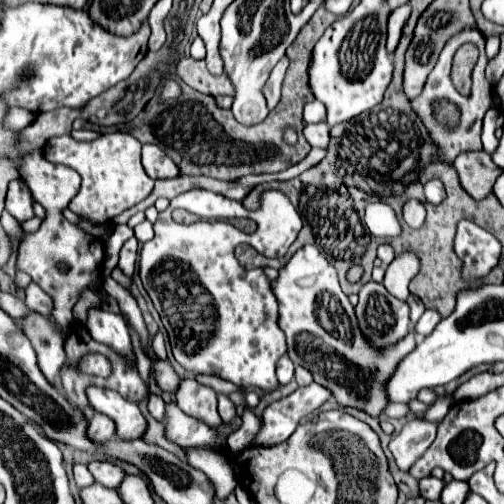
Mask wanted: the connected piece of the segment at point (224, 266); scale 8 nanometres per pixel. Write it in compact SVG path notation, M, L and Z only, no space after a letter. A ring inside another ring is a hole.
M266 190L262 194L262 218L258 218L257 229L251 234L234 228L226 220L198 220L190 226L176 224L172 220L172 210L174 204L170 204L168 210L160 212L158 222L154 224L156 236L140 250L140 278L162 318L176 362L188 372L214 374L240 388L258 388L262 392L280 388L274 370L278 358L286 354L286 340L282 330L278 328L278 302L264 272L243 268L234 256L234 248L250 241L248 244L264 256L284 256L302 228L298 210L290 204L286 194L278 192L276 204L272 190ZM194 270L198 270L198 276L192 274Z

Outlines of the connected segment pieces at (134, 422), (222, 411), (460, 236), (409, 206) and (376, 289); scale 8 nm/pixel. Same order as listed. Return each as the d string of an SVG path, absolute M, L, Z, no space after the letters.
M88 386L86 398L96 412L102 412L116 422L120 438L124 440L142 438L146 430L146 420L134 402L128 402L126 398L118 396L114 390L98 386Z
M224 394L218 396L218 414L224 422L230 422L234 416L236 416L236 406L232 404L232 400Z
M462 220L458 222L454 252L464 262L466 272L480 278L486 276L498 264L500 244L484 228L476 226L470 220Z
M406 200L402 206L402 220L410 226L410 228L420 228L424 224L426 218L426 210L424 204L420 200Z
M368 282L362 286L360 290L360 302L356 306L356 318L358 318L358 328L362 330L362 334L366 334L366 340L378 348L378 350L384 350L384 348L390 348L394 346L394 342L400 342L412 328L410 324L410 310L408 310L408 304L394 298L392 294L388 294L388 290L378 284L378 282Z

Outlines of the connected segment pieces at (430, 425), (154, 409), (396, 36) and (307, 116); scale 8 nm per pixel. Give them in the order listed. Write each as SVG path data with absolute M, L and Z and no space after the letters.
M412 418L402 426L402 430L390 440L388 448L400 470L408 470L434 442L438 422L428 422L424 418Z
M156 394L148 396L148 412L150 412L158 422L162 422L162 420L164 420L164 400L162 400L160 396L156 396Z
M408 4L390 12L390 18L388 18L388 52L390 54L398 46L398 40L400 40L400 34L402 34L402 26L406 24L408 16L410 16L410 6Z
M314 100L304 106L304 122L326 122L326 108L322 106L322 102Z

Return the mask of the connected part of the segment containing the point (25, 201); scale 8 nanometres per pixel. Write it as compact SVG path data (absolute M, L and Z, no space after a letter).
M18 178L10 182L8 194L6 194L6 210L16 218L16 220L28 220L34 216L32 210L32 198L28 186Z

